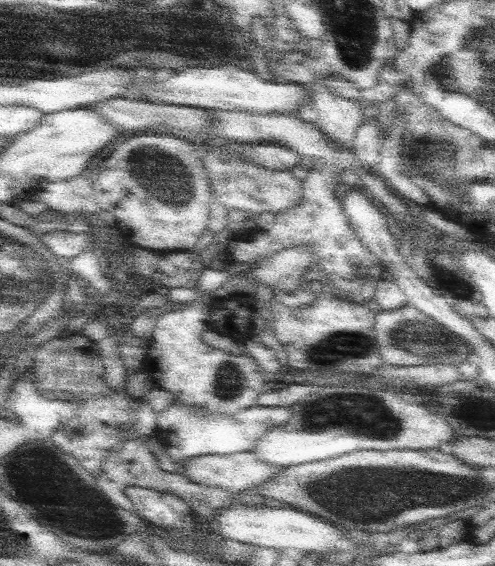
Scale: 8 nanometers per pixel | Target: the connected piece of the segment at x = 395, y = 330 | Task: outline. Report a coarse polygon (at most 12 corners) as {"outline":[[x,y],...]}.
{"outline":[[407,303],[380,311],[383,363],[460,365],[464,337]]}

